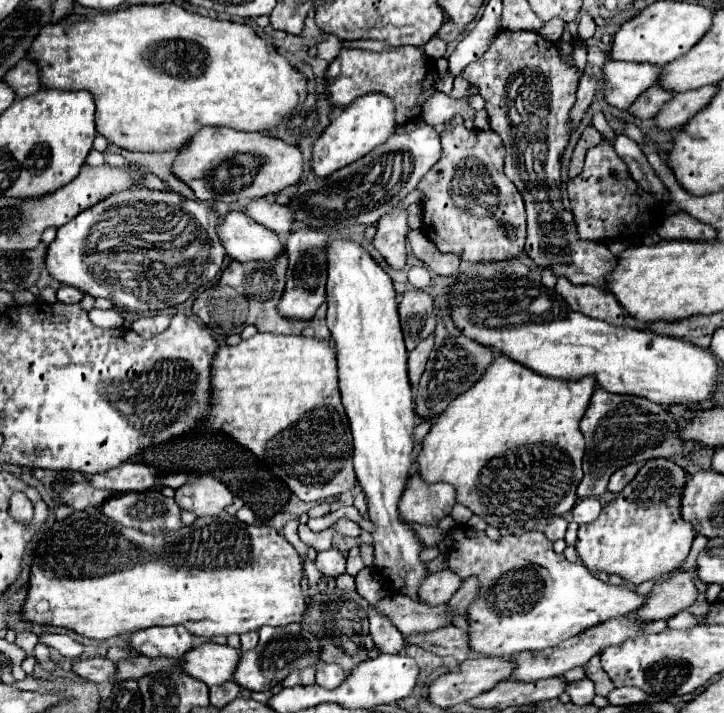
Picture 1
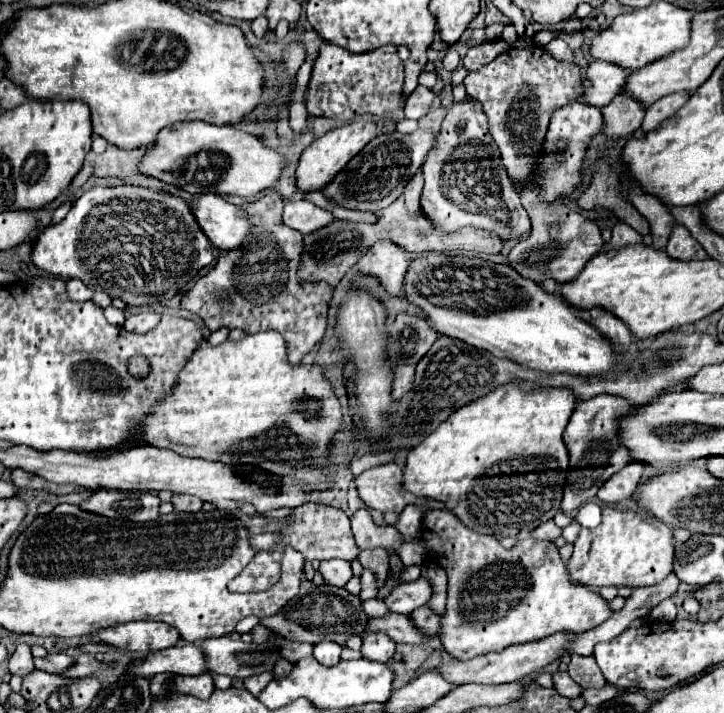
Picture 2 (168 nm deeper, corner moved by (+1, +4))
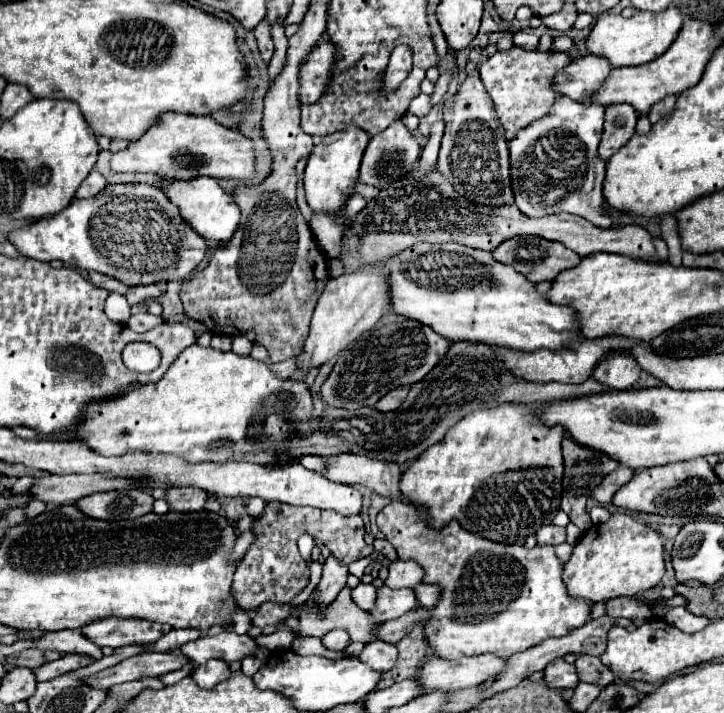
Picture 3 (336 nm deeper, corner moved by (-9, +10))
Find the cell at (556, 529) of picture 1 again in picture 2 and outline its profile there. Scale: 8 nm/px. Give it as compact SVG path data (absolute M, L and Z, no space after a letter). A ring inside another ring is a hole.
M551 520L551 522L545 522L541 526L537 526L533 532L531 532L533 538L537 540L547 540L547 542L553 542L555 538L561 536L561 528Z

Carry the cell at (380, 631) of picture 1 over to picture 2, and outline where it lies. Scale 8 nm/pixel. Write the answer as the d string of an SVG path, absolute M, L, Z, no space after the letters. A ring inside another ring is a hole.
M375 632L363 636L363 646L361 646L363 658L387 664L393 658L393 652L395 652L395 642L389 636L375 634Z

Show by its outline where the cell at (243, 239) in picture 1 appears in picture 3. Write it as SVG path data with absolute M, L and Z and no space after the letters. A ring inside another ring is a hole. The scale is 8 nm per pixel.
M195 178L189 182L181 182L181 180L171 180L167 186L163 186L163 190L167 192L169 200L173 204L179 206L181 216L207 240L215 240L215 242L227 242L231 238L231 234L235 234L235 230L239 228L239 218L241 218L241 210L239 206L233 202L231 194L225 192L215 178Z

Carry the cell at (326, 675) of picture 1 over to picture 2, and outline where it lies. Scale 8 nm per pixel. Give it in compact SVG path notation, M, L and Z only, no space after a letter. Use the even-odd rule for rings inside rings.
M323 640L323 642L317 642L313 644L313 654L315 658L325 664L325 666L333 666L339 662L339 654L341 654L341 646L331 642L331 640Z

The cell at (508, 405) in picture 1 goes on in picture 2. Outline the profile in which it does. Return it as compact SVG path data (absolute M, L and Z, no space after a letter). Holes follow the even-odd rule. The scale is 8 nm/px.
M503 384L497 392L459 408L433 436L409 450L403 470L403 488L415 496L439 500L467 528L489 536L517 536L553 520L561 510L565 472L569 468L563 430L575 410L577 398L569 388L521 392L521 384Z

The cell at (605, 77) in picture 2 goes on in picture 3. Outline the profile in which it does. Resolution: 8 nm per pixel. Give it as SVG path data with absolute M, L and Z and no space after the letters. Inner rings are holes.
M587 54L555 76L555 90L577 102L587 100L599 90L599 86L603 86L611 70L613 66L603 56Z

